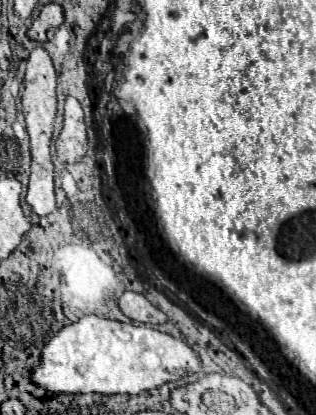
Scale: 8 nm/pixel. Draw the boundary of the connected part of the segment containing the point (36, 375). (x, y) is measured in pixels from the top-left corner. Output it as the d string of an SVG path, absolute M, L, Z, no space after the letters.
M91 314L61 328L51 338L43 348L41 364L31 374L31 380L47 392L139 394L199 370L201 358L185 340L143 324L121 324Z

